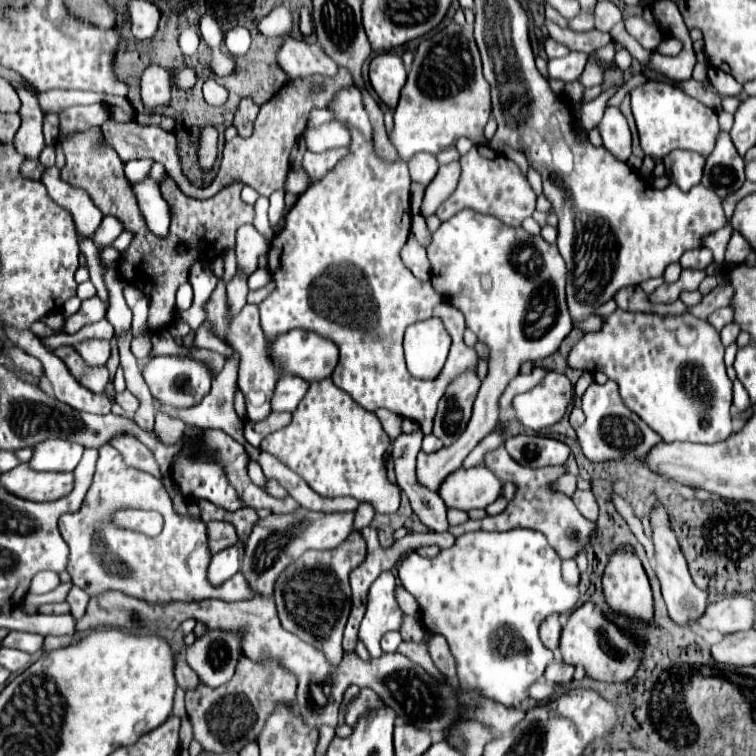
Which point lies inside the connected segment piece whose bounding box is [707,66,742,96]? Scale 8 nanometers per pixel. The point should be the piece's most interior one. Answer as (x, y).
(725, 84)

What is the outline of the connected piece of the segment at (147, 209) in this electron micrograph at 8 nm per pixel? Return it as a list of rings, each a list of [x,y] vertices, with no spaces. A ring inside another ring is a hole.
[[[146,178],[142,182],[130,182],[132,190],[138,200],[138,208],[146,220],[146,226],[156,236],[166,236],[170,226],[170,211],[166,200],[160,194],[158,184],[152,178]]]

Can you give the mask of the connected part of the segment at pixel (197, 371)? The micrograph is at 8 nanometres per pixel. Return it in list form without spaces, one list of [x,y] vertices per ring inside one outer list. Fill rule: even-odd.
[[[154,356],[142,370],[142,376],[150,388],[150,394],[156,402],[172,408],[190,408],[196,406],[210,388],[210,372],[206,366],[194,358],[176,358],[176,356]]]

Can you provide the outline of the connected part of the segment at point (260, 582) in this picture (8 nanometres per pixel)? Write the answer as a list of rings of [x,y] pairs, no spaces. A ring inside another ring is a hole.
[[[300,508],[294,514],[270,514],[268,518],[260,520],[246,544],[244,560],[240,560],[240,572],[246,576],[250,586],[260,594],[272,596],[272,588],[276,576],[292,562],[298,560],[306,550],[332,550],[336,548],[350,532],[354,524],[356,512],[312,512]]]

